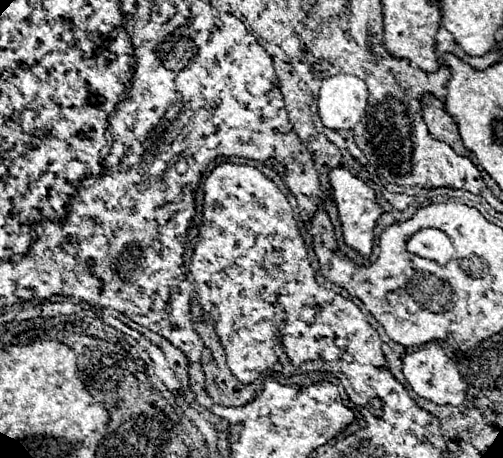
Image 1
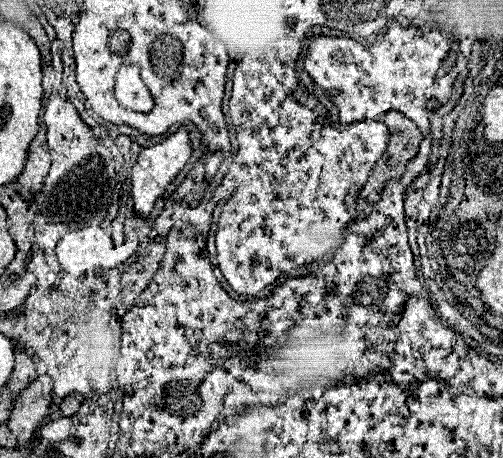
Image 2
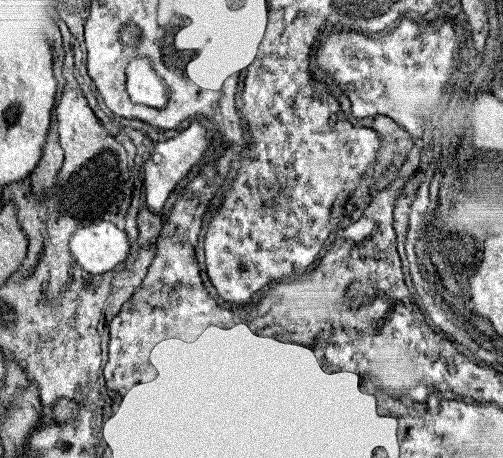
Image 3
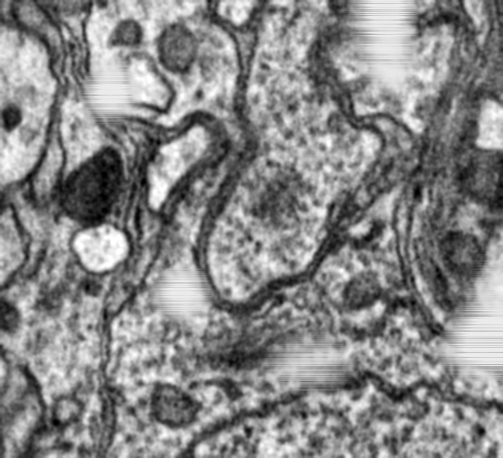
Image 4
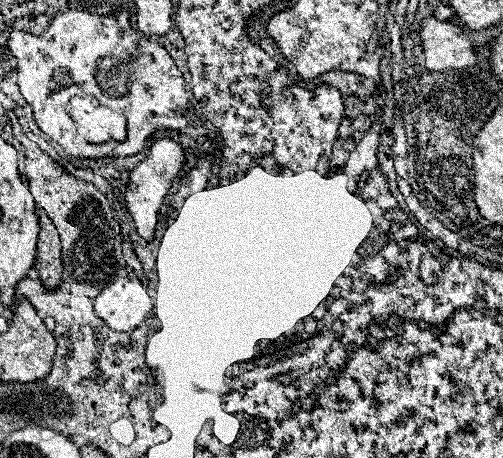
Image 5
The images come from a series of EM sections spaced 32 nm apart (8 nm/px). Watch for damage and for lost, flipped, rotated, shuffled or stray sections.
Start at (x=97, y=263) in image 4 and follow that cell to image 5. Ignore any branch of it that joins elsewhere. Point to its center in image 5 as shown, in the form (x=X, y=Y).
(x=124, y=305)

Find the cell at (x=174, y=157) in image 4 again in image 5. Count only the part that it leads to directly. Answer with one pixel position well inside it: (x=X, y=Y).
(x=150, y=183)

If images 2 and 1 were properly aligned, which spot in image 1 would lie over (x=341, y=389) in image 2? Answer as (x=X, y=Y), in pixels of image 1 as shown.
(x=76, y=177)

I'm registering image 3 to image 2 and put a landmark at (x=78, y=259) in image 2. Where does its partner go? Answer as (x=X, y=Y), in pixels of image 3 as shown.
(x=90, y=253)

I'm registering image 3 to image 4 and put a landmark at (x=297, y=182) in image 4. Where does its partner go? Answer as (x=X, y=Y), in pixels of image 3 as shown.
(x=297, y=182)

